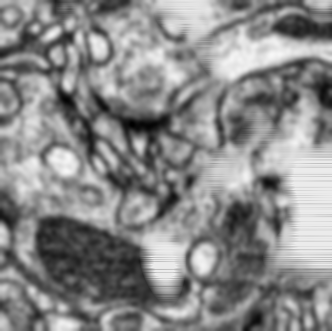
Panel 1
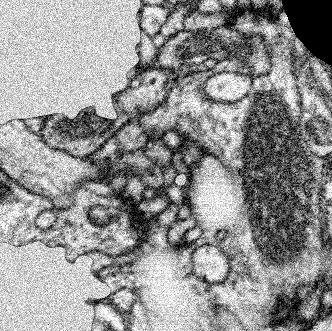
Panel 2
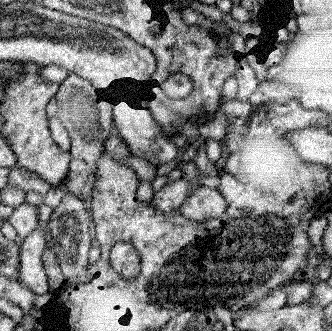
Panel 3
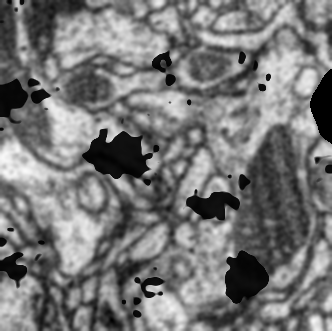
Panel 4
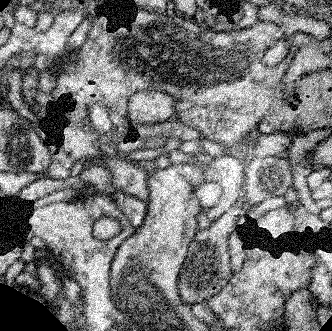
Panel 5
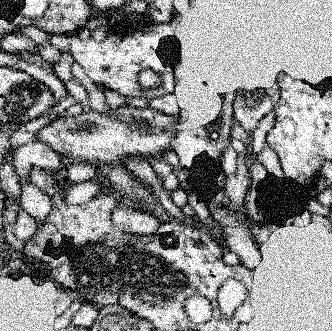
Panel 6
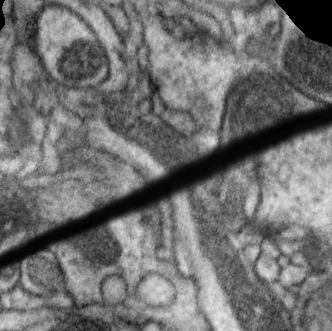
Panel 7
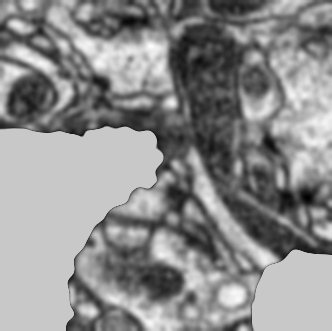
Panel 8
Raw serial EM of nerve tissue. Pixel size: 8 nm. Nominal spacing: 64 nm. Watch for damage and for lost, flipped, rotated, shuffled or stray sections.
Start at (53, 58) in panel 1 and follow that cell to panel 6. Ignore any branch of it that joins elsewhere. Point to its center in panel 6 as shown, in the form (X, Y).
(52, 55)

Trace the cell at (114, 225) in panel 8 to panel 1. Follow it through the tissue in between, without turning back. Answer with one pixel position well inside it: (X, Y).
(139, 208)

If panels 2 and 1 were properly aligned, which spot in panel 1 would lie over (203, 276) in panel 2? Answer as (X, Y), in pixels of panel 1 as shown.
(51, 151)

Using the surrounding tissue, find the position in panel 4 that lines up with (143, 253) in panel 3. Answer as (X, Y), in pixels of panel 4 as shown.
(245, 132)

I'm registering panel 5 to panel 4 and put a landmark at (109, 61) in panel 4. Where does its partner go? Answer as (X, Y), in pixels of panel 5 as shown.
(240, 256)

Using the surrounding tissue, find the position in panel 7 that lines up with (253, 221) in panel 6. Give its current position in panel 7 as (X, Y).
(205, 225)

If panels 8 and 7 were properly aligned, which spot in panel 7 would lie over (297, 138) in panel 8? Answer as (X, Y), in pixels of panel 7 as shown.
(286, 178)

